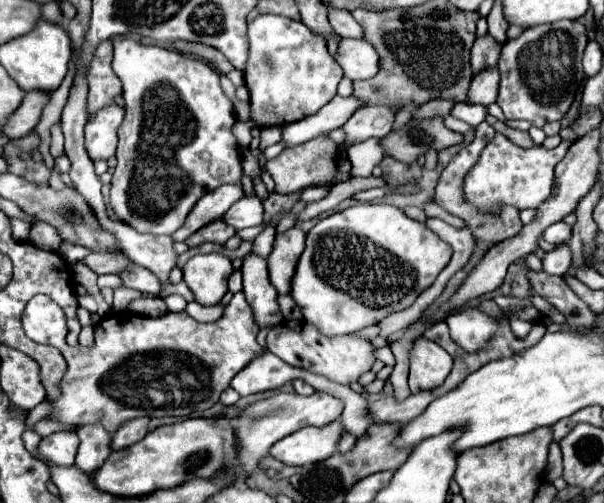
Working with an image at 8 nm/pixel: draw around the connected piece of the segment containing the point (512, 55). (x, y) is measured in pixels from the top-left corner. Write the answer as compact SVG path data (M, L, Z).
M577 20L541 24L525 30L519 38L505 42L497 62L497 70L501 74L497 104L505 118L527 120L537 128L543 128L547 122L561 120L585 82L581 66L585 44L585 28Z

